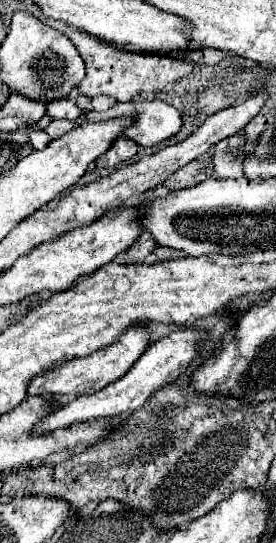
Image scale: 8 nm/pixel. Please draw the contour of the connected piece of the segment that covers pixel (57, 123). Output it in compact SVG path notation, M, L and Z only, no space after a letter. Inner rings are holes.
M52 120L52 122L44 128L44 132L46 132L50 138L58 138L58 136L70 132L74 126L76 126L76 124L70 122L70 120Z

